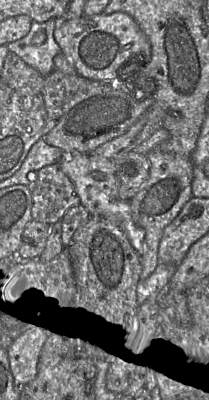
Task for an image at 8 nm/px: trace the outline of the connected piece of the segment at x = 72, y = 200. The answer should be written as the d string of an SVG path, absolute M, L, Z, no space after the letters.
M58 164L38 171L31 197L32 220L47 225L60 222L70 208L80 205L74 183Z

